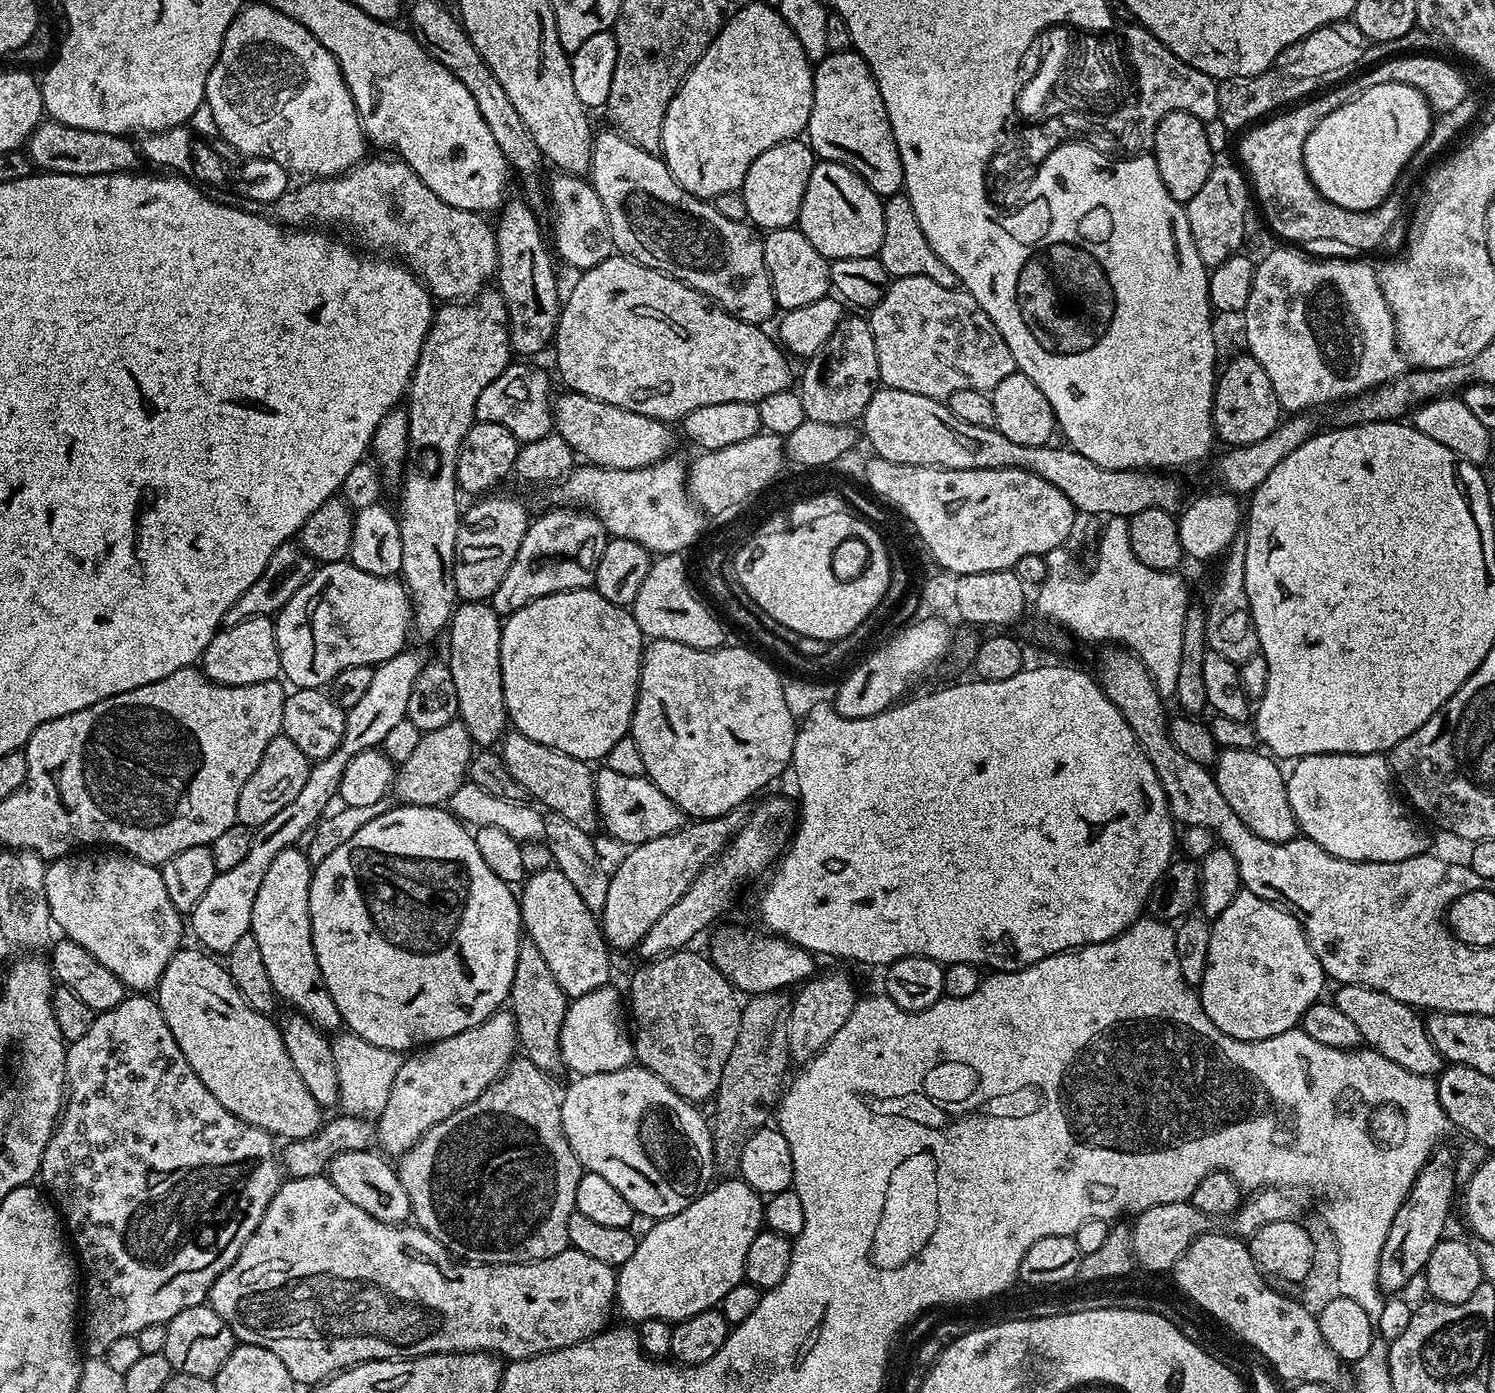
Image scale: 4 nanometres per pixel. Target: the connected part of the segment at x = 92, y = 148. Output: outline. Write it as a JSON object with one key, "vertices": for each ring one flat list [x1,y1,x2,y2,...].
{"vertices":[[51,118,45,119,28,136,29,160,41,173,57,176,105,176,119,172,136,172,142,157,128,136,106,134,98,130,78,130]]}

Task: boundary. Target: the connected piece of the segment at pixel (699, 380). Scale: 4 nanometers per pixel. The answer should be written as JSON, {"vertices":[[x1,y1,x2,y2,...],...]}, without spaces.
{"vertices":[[613,254,598,266,583,269,579,273,580,281,572,288,572,293,567,293,560,309,560,320,556,324,556,338,554,349,556,348,556,368,560,371,560,376,564,379,565,389,581,392,590,398,598,398,602,402,610,402,610,406,622,406,622,410,634,410,634,414,649,416,655,420,665,422,683,421,690,410,698,410,698,406,715,406,718,402,750,402,756,404,762,398,770,394,778,394,778,390,786,390,793,383,792,368,788,365,789,357,785,349,781,347,775,339,772,340,764,333,765,329,758,324,747,324,737,316,721,308,719,304,703,296,698,290,694,290,689,284,683,284,681,280,676,280,672,276,667,276,657,268,647,268,642,266,637,260,630,259,629,256]]}

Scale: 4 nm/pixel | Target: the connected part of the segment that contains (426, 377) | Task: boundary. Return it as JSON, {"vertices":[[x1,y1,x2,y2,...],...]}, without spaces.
{"vertices":[[485,290,467,302,448,302,435,309,432,328,422,346,418,366,412,375,412,383,406,393,408,414,408,459,402,469,404,489,400,492,398,519,402,534,402,566,399,575,412,597,412,628,428,640,447,629,458,603,454,590,454,546,458,538,458,526,462,504,456,501,458,485,456,467,462,438,466,438,472,425,477,423,478,394,508,368,513,359,512,343,508,333,508,311,499,291]]}

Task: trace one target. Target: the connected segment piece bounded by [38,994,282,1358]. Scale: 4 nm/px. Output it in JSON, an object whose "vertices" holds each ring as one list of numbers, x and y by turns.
{"vertices":[[144,994,129,995,118,1006,97,1014,90,1030,86,1030,83,1038,71,1041,67,1049,68,1083,64,1110,46,1146,46,1154,42,1154,38,1180,43,1191,54,1201,66,1225,67,1235,82,1269,83,1351,89,1357,102,1358,118,1338,136,1336,146,1330,146,1326,167,1325,182,1310,207,1301,214,1282,236,1261,242,1246,246,1246,250,1234,254,1234,258,1222,262,1222,266,1206,270,1206,270,1200,280,1189,282,1165,277,1141,270,1133,230,1114,230,1110,226,1110,226,1106,222,1106,222,1102,218,1102,218,1098,202,1086,202,1078,190,1070,190,1062,186,1062,186,1054,182,1054,178,1042,174,1042,174,1034,170,1034,170,1026,166,1026,166,1018,162,1018,162,1010,155,999]]}

